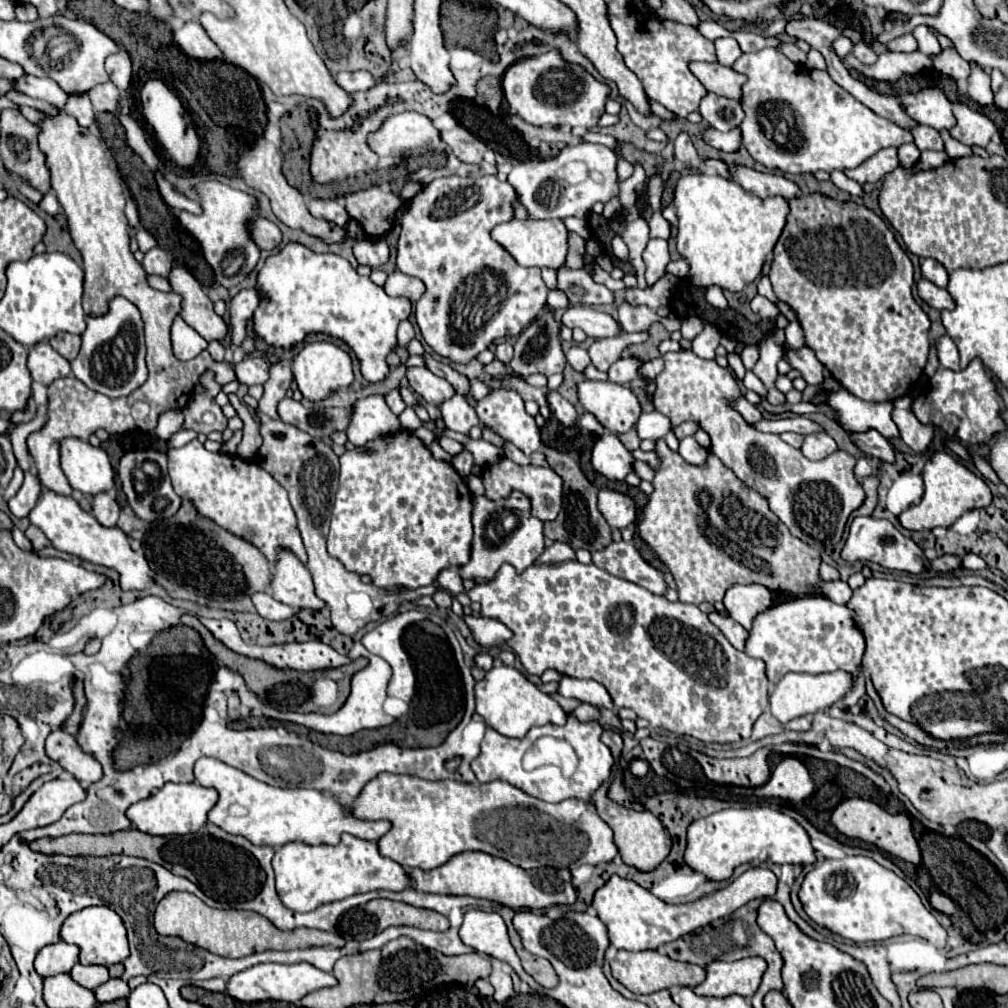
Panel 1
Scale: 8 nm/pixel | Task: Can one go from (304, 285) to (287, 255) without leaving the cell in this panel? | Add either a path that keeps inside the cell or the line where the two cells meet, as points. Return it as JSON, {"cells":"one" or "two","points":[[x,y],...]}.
{"cells":"one","points":[[290,272]]}

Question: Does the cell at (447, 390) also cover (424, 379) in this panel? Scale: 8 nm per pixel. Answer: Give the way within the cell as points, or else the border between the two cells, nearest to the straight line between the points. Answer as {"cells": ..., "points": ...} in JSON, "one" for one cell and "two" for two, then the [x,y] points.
{"cells":"one","points":[[436,384]]}

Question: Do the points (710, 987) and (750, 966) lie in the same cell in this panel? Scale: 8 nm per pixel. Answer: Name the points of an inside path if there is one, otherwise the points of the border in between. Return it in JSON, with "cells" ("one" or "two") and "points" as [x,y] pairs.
{"cells":"one","points":[[721,976]]}

